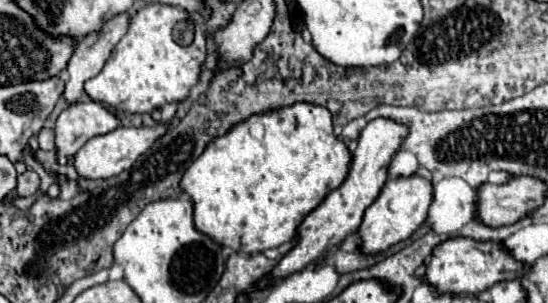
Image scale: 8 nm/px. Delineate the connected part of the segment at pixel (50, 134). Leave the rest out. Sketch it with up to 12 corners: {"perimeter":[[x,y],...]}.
{"perimeter":[[53,126],[41,128],[37,134],[43,150],[55,148]]}

